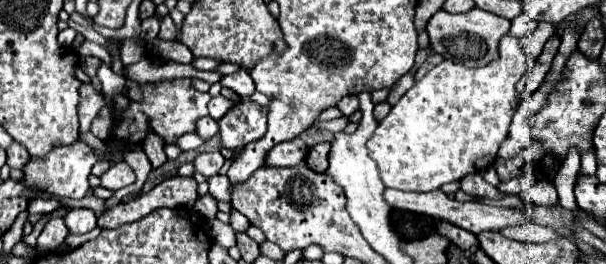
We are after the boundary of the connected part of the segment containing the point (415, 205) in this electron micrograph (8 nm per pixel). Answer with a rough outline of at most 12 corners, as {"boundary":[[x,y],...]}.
{"boundary":[[385,190],[389,206],[479,234],[519,226],[519,210]]}

